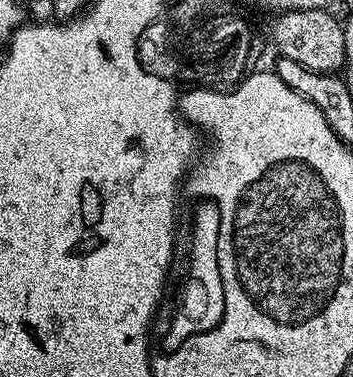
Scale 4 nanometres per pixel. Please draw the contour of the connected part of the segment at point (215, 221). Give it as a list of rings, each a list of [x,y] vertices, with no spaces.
[[[207,198],[195,208],[195,217],[191,220],[191,257],[187,260],[187,281],[183,284],[183,289],[179,292],[179,309],[175,312],[175,317],[171,320],[171,325],[167,328],[167,333],[163,336],[164,349],[173,350],[181,346],[193,334],[201,334],[213,330],[221,322],[225,314],[225,286],[221,286],[221,270],[217,266],[217,234],[221,230],[221,214],[219,205],[214,199]]]

